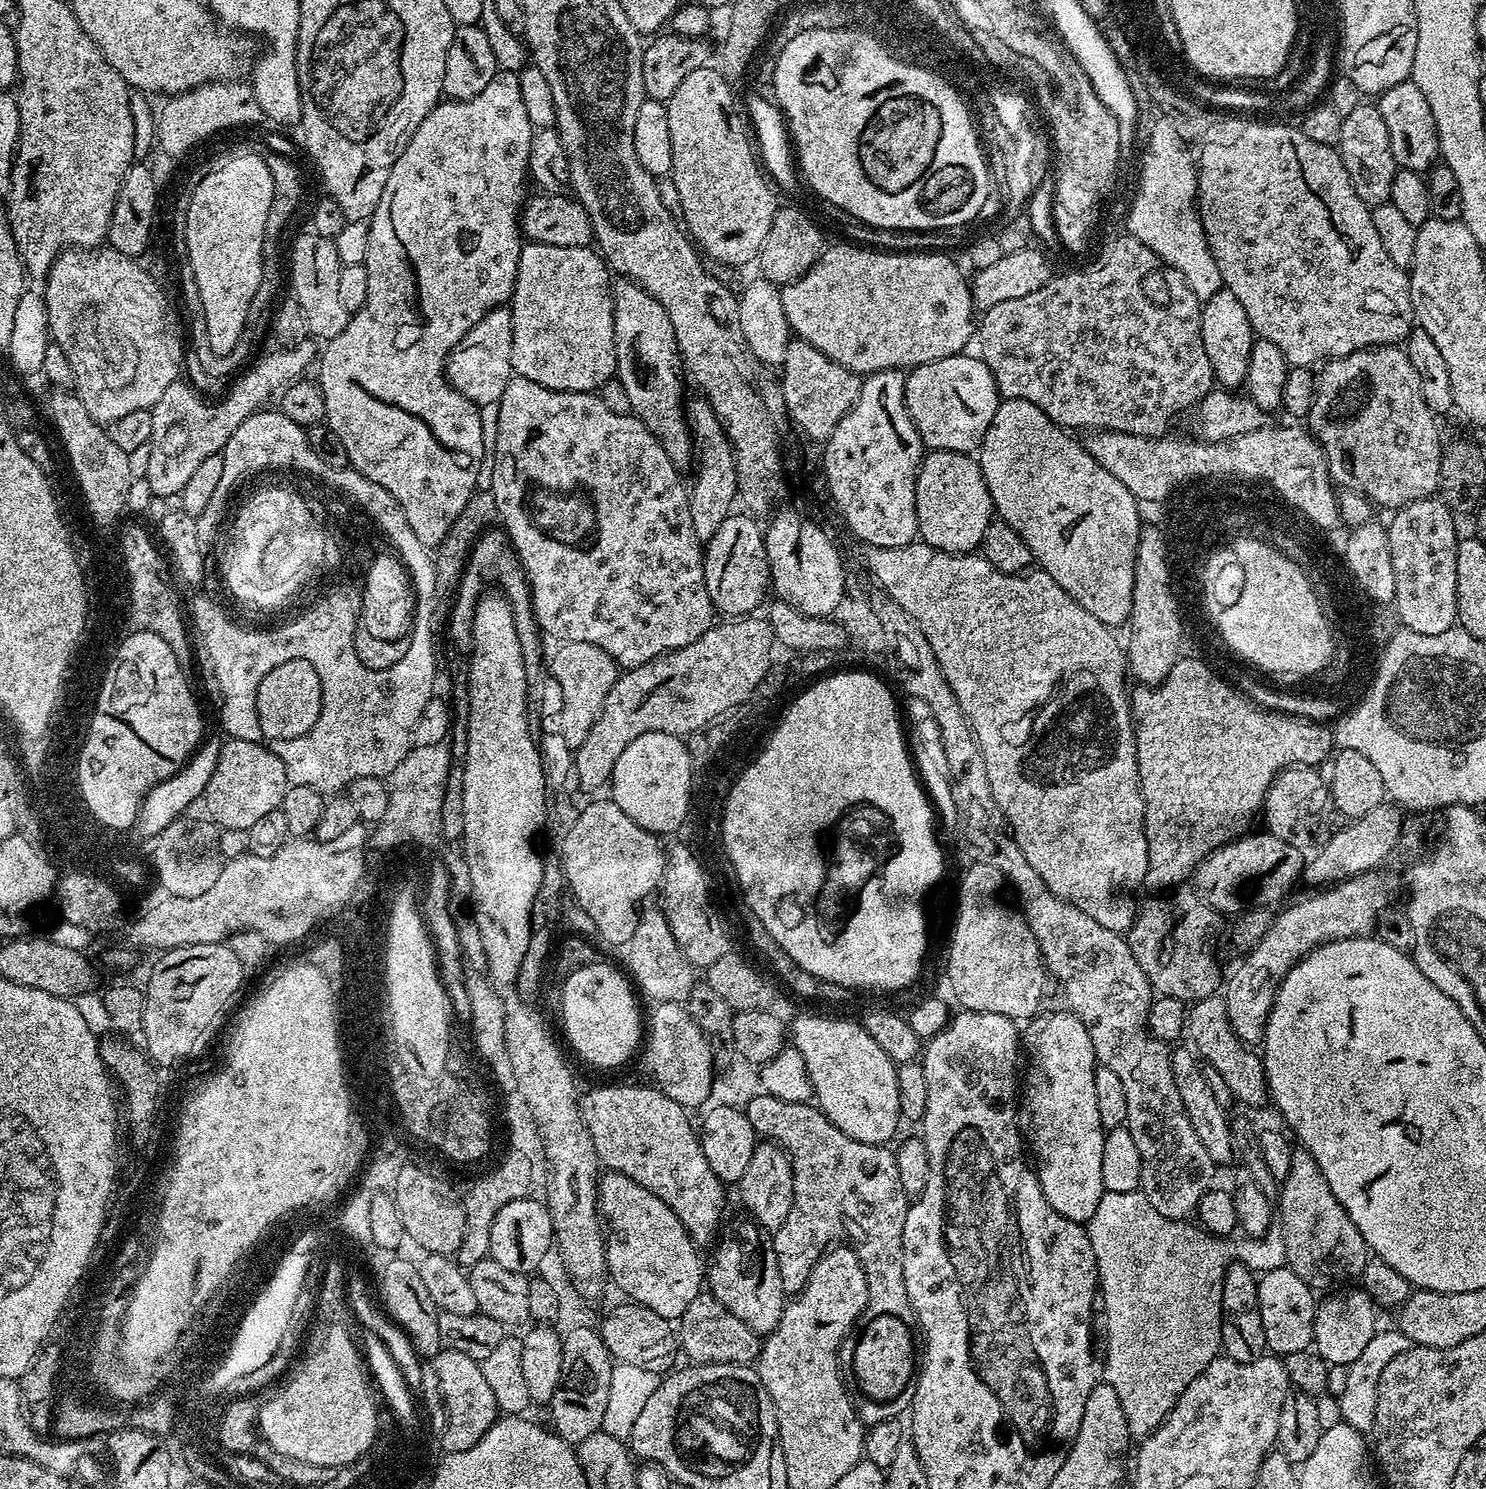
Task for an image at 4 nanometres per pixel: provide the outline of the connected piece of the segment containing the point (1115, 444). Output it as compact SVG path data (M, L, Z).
M1265 426L1220 443L1183 444L1180 440L1169 438L1092 430L1085 435L1088 437L1083 437L1082 443L1094 462L1110 470L1110 474L1114 474L1114 478L1118 478L1134 497L1159 498L1167 488L1185 477L1210 472L1245 473L1247 476L1271 477L1271 483L1276 485L1280 494L1285 494L1288 502L1295 501L1295 504L1302 505L1313 520L1332 524L1336 518L1332 496L1337 489L1332 475L1328 473L1325 457L1318 451L1318 440L1311 435L1315 436L1304 426Z

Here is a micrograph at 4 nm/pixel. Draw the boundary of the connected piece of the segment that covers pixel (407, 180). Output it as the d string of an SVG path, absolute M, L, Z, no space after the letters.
M501 71L496 79L490 82L490 86L486 86L486 90L482 90L482 94L474 98L445 99L437 104L435 110L424 119L422 126L418 126L406 150L402 150L398 162L394 162L390 170L390 178L386 178L386 190L382 190L382 198L370 218L368 225L370 250L363 262L368 267L366 302L357 312L349 315L346 330L342 330L342 334L338 334L333 340L327 341L318 356L318 368L320 364L318 383L326 398L324 419L334 430L334 434L342 438L342 446L346 446L349 465L366 478L370 478L370 482L382 486L382 490L386 490L397 500L414 534L418 534L420 541L429 546L439 546L446 538L468 499L477 491L476 479L486 464L480 408L449 382L446 375L446 361L452 353L452 348L458 346L458 342L462 342L464 335L484 317L484 313L492 308L507 305L511 301L522 247L518 217L526 199L524 187L529 187L530 184L528 159L533 131L530 118L526 114L526 106L522 102L518 75L514 72Z

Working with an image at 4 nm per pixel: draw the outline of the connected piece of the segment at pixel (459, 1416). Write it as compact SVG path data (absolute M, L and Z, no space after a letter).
M444 1348L434 1357L430 1364L436 1371L436 1380L440 1383L440 1396L444 1399L444 1412L448 1421L444 1424L444 1433L440 1436L440 1444L445 1453L458 1450L470 1450L474 1442L490 1430L492 1423L498 1418L498 1409L494 1402L494 1394L486 1377L482 1375L479 1363L471 1360L466 1354L458 1354L458 1350Z

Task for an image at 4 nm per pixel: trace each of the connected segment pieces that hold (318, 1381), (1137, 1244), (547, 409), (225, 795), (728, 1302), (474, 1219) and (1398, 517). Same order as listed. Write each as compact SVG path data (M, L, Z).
M332 1328L331 1335L322 1337L312 1351L304 1360L304 1372L293 1371L287 1377L288 1385L261 1403L260 1432L271 1451L287 1452L292 1461L332 1466L340 1460L352 1460L362 1446L377 1440L376 1416L348 1336L340 1328Z
M1139 1190L1105 1192L1086 1227L1090 1246L1094 1246L1096 1255L1102 1311L1108 1319L1108 1361L1102 1364L1102 1372L1108 1375L1105 1376L1107 1384L1114 1386L1118 1402L1122 1402L1129 1433L1143 1438L1164 1423L1186 1386L1190 1386L1221 1351L1225 1268L1235 1260L1256 1274L1283 1268L1286 1264L1286 1242L1280 1231L1271 1230L1260 1239L1241 1238L1237 1244L1231 1244L1231 1239L1213 1236L1195 1223L1162 1218L1162 1214L1150 1206Z
M513 375L511 382L506 386L506 390L502 394L499 404L495 405L498 410L497 424L497 444L496 451L490 456L490 471L492 473L492 487L490 491L494 496L494 502L497 503L497 514L499 523L502 525L503 531L507 532L508 537L512 539L512 544L516 547L516 555L520 558L520 565L523 566L525 574L528 575L528 586L532 589L532 611L536 613L536 623L540 625L545 633L548 632L552 636L557 636L557 641L563 642L590 642L590 646L598 646L602 650L606 650L606 654L610 654L610 658L614 658L614 662L621 669L631 670L642 666L646 662L650 662L654 658L663 656L665 652L673 652L676 648L682 646L690 646L690 642L694 642L698 638L702 638L702 634L706 634L706 630L714 627L714 609L710 602L710 594L706 590L706 582L704 581L704 554L702 551L702 541L694 534L694 522L690 518L690 502L688 501L689 489L680 481L681 469L674 463L670 462L670 458L666 454L666 450L662 450L662 446L658 442L658 438L650 431L649 428L641 422L639 416L629 414L614 414L614 410L610 410L606 406L606 402L602 402L602 398L596 392L559 392L553 388L547 388L541 384L530 382L530 378L522 378Z
M228 738L220 745L218 766L214 766L210 782L206 782L202 805L208 811L205 812L207 819L218 829L247 833L254 822L259 822L264 815L270 814L270 810L280 807L289 786L290 781L282 758L271 752L267 743Z
M759 1226L751 1227L740 1228L733 1236L715 1241L711 1249L712 1257L709 1260L707 1257L706 1260L706 1288L714 1298L718 1298L718 1302L722 1302L722 1306L726 1306L726 1310L730 1310L730 1314L734 1314L734 1318L742 1318L742 1322L746 1322L746 1326L750 1326L752 1332L767 1334L775 1330L782 1318L786 1293L782 1286L782 1278L778 1274L778 1258L772 1245L773 1233L765 1232Z
M513 1154L503 1166L495 1167L491 1171L488 1174L483 1173L479 1179L473 1181L462 1196L463 1209L466 1213L466 1234L456 1258L466 1268L489 1257L490 1227L493 1226L494 1218L502 1207L512 1201L523 1200L531 1193L529 1190L532 1184L532 1166L528 1157Z
M1440 498L1415 500L1405 508L1391 513L1392 521L1387 521L1390 558L1394 565L1394 616L1407 626L1409 632L1418 634L1442 634L1457 627L1458 610L1458 546L1461 537L1456 536L1456 520L1453 509Z

